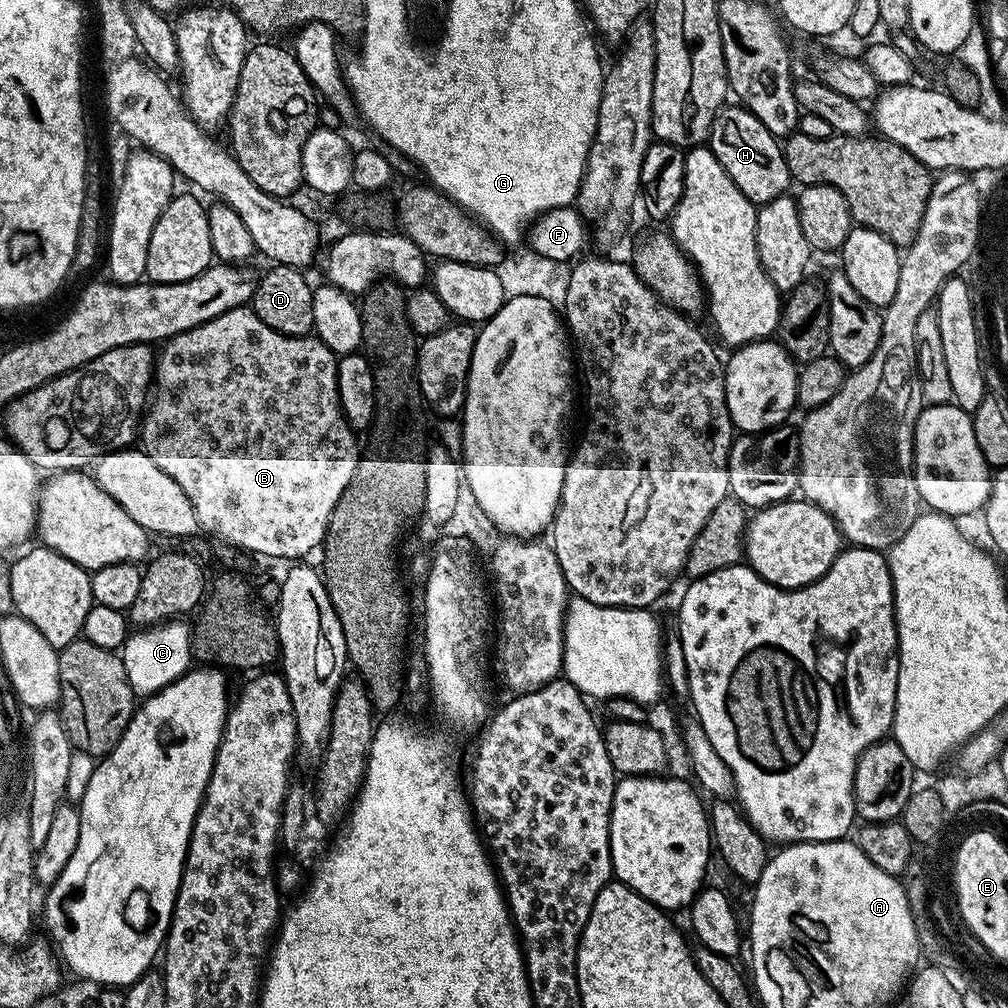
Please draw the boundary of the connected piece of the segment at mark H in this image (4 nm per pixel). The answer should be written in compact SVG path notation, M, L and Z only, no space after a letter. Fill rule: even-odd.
M725 106L714 118L712 133L708 135L706 144L711 148L714 158L722 162L722 170L730 174L734 186L746 194L751 204L757 206L766 202L774 202L774 198L785 195L788 187L793 187L794 181L786 166L786 158L781 141L750 110L743 106Z

